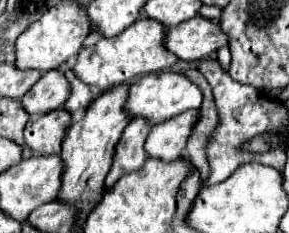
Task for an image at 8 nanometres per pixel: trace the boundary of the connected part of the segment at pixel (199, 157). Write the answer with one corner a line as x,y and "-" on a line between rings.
182,69
182,75
186,75
192,83
196,83
202,89
204,101
200,105
200,119
196,121
190,137
188,137
188,145
186,145
186,157
190,157
190,161
200,169
202,181
208,177
208,163
206,163
206,143
210,133
216,129
218,125
218,113
216,113
216,105
214,105
214,97
212,97
212,89
208,85
208,81
198,73
198,69

